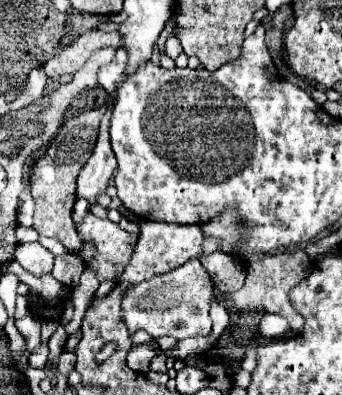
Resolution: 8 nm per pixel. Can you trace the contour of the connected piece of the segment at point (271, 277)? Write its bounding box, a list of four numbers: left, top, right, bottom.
[228,248,314,332]

